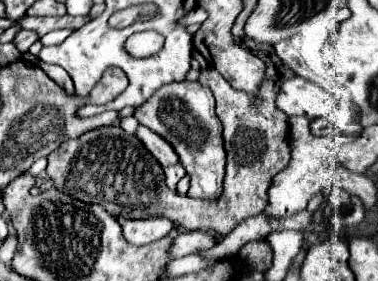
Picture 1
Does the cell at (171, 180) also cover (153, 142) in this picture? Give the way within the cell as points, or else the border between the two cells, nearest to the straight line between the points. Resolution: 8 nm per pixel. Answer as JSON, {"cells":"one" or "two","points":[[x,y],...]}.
{"cells":"two","points":[[163,168],[169,167],[170,165],[179,162]]}

